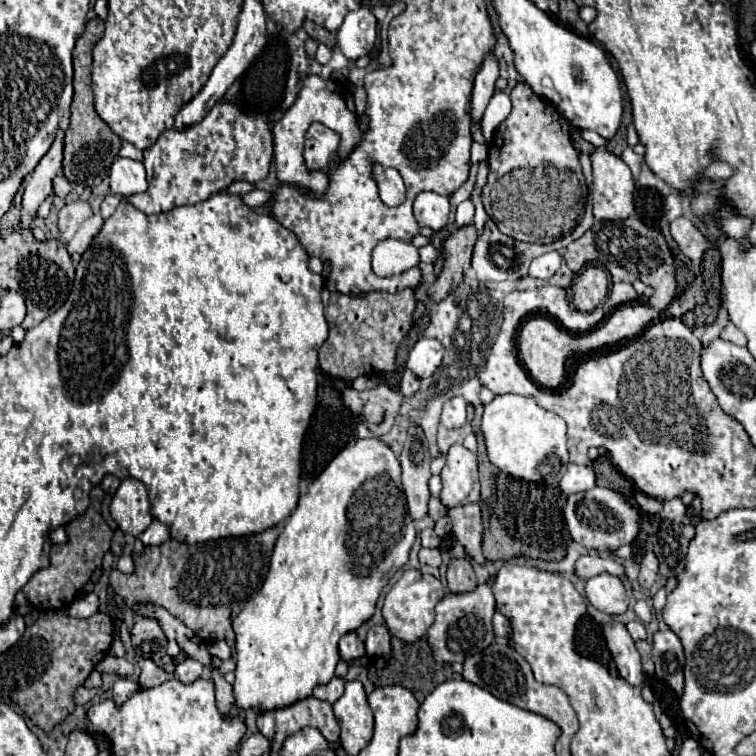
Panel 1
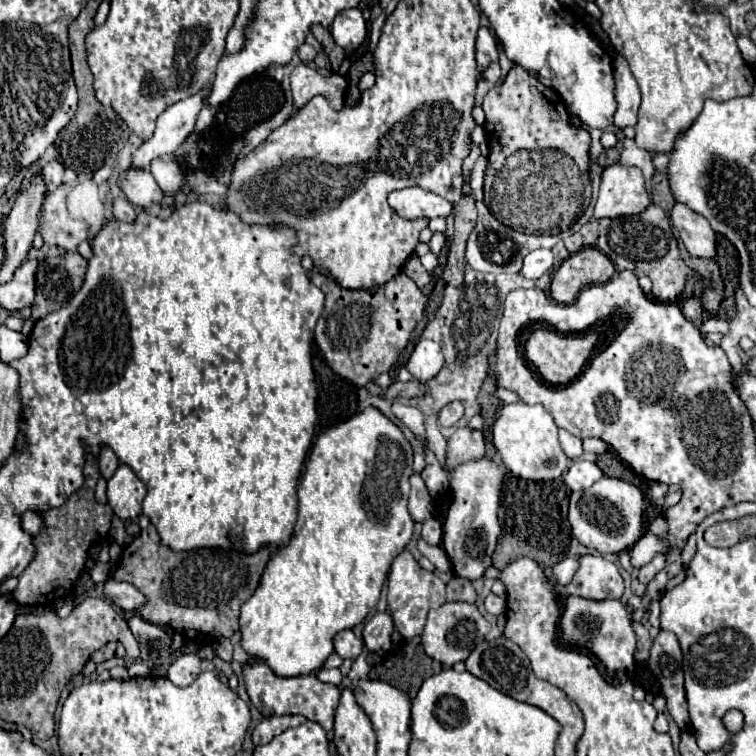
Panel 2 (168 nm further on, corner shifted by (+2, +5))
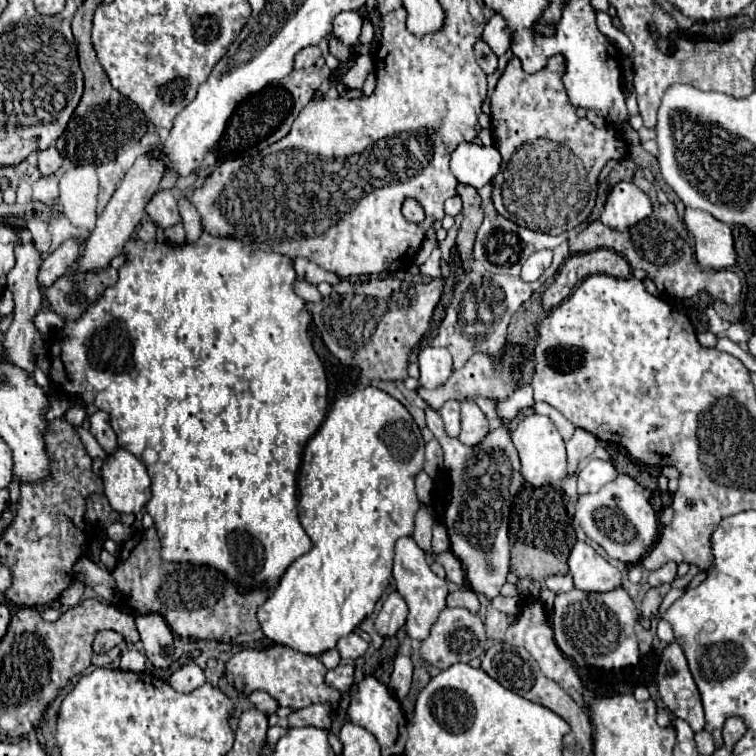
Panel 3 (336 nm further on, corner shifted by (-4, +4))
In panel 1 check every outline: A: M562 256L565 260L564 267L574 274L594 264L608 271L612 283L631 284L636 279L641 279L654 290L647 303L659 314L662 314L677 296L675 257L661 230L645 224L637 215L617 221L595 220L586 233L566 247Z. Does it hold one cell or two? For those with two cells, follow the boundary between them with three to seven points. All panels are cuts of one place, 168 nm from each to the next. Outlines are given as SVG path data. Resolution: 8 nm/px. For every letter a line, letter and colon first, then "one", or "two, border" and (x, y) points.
A: one

